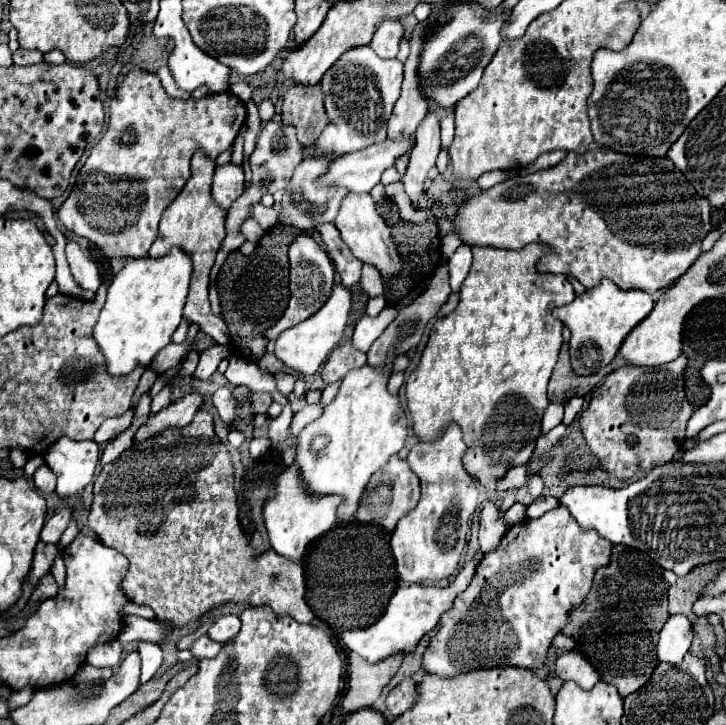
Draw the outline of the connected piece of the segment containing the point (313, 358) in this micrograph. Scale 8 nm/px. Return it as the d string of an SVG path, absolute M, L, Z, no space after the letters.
M334 286L332 296L328 298L328 302L308 320L284 330L278 338L276 338L276 346L274 346L274 354L276 358L288 368L294 370L302 376L312 376L320 370L320 366L324 364L324 360L330 356L330 352L338 346L344 326L348 322L348 312L350 312L350 292L346 286Z

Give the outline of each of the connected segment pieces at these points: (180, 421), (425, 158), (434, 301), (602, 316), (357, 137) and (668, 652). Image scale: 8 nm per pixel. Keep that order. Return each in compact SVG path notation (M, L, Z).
M186 394L172 402L170 406L162 408L158 414L150 416L144 426L138 428L134 434L134 442L142 442L146 438L152 438L168 428L184 428L188 422L194 418L194 414L204 406L204 396L202 394Z
M428 110L426 118L420 122L416 130L416 146L410 154L410 162L402 178L404 190L410 196L412 204L416 204L418 196L424 192L422 184L426 180L428 170L436 164L438 152L440 152L440 118L438 112Z
M442 266L442 268L438 268L438 270L434 272L430 286L414 300L414 304L406 306L406 308L396 316L396 320L372 342L372 346L370 346L370 350L368 350L368 362L370 362L372 366L392 366L392 362L394 362L394 358L396 358L398 354L406 354L412 346L416 346L416 344L420 342L420 338L422 338L424 324L428 324L428 322L438 314L440 306L448 300L450 292L452 292L452 290L450 290L450 284L448 284L448 268Z
M602 280L598 286L576 296L570 304L554 308L554 316L562 320L572 332L570 338L572 370L580 376L588 376L608 366L618 354L624 338L632 332L632 328L636 328L636 324L640 324L650 314L652 308L654 300L650 294L640 290L620 292L612 280Z
M370 46L352 48L332 64L320 86L326 96L330 124L316 142L316 156L342 156L348 154L348 142L380 142L386 138L388 116L400 96L402 62L396 58L384 60Z
M682 614L670 616L660 632L658 660L670 662L670 664L680 664L684 654L690 650L692 638L694 638L692 622Z

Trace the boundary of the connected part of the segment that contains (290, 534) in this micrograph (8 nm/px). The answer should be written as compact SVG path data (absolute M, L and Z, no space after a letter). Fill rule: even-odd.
M296 464L288 466L280 476L278 476L278 484L276 484L276 494L272 498L268 498L264 502L262 514L264 514L264 524L268 530L268 538L272 548L290 558L290 560L300 560L306 546L316 540L318 536L322 536L324 532L328 532L336 522L338 522L338 506L344 500L340 496L332 496L332 494L312 494L302 478L300 472L296 468Z

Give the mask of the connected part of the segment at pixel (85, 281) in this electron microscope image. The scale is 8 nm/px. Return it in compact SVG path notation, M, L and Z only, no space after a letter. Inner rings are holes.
M68 242L66 244L66 258L68 258L68 266L70 266L70 272L72 272L72 278L74 282L84 288L84 290L92 290L96 292L98 286L100 286L100 276L98 276L98 268L92 260L88 260L80 246L76 242Z

